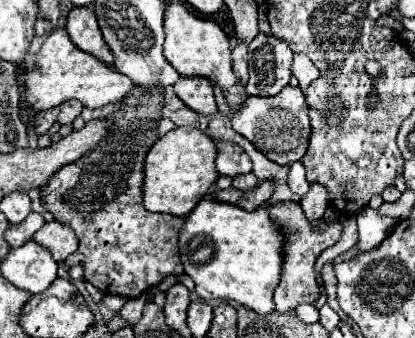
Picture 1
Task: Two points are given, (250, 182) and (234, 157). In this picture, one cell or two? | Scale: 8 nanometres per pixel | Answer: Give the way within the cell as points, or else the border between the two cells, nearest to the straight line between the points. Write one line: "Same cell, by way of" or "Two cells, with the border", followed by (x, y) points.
Two cells, with the border (233, 178), (252, 173)

